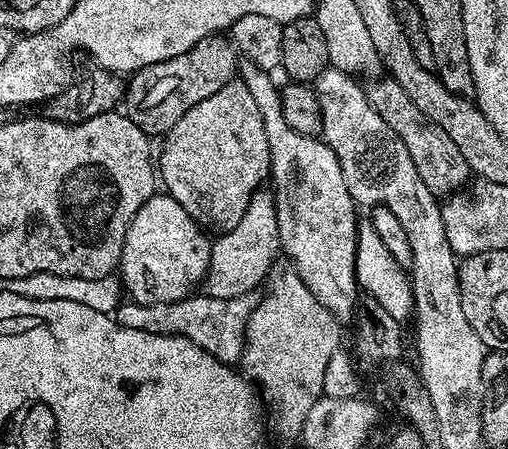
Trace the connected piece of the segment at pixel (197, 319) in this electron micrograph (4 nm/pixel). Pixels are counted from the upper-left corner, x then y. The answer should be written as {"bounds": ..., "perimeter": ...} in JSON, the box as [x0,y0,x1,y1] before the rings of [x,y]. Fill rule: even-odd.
{"bounds":[114,295,253,366],"perimeter":[[[193,295],[174,303],[153,305],[143,305],[128,299],[117,307],[114,316],[119,325],[134,327],[134,331],[150,331],[158,335],[178,335],[190,339],[222,363],[235,366],[244,354],[244,332],[253,304],[251,296],[214,299],[207,295]]]}

